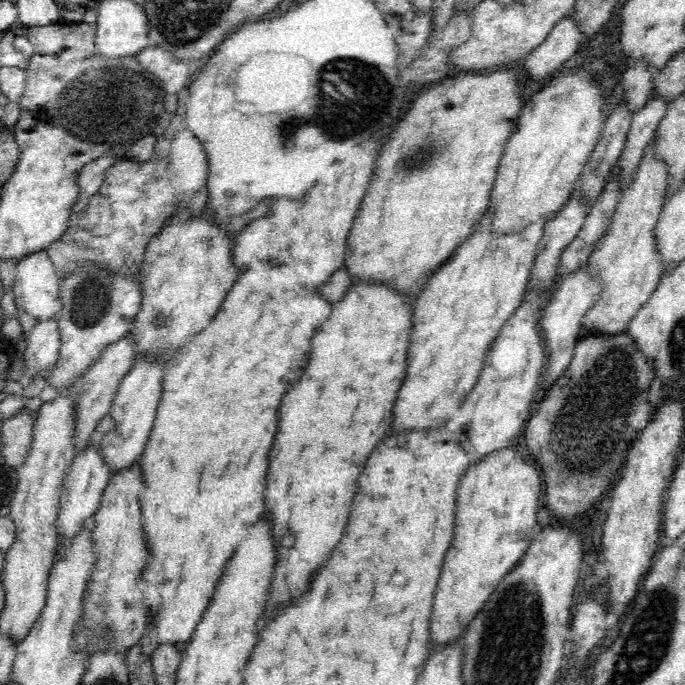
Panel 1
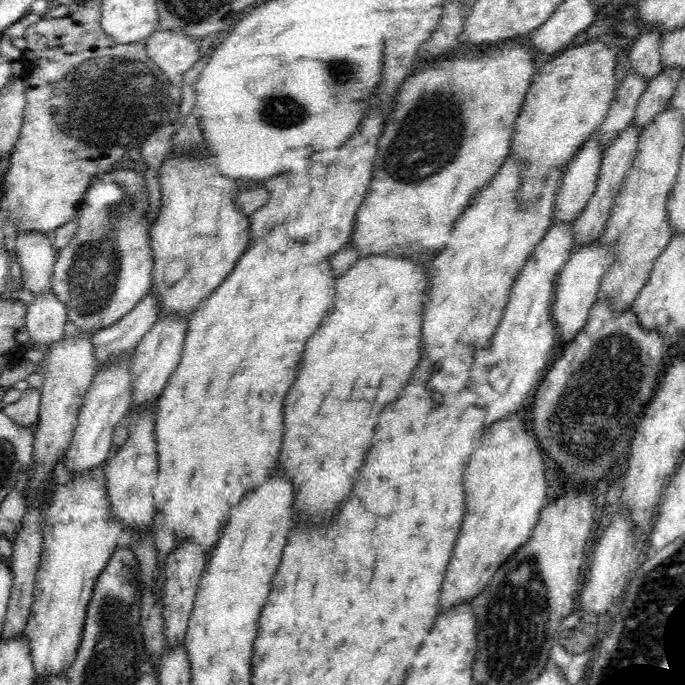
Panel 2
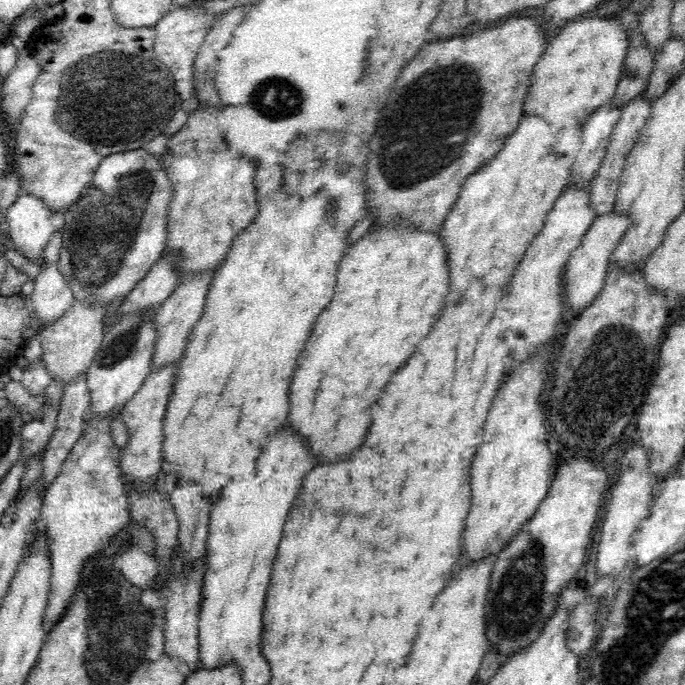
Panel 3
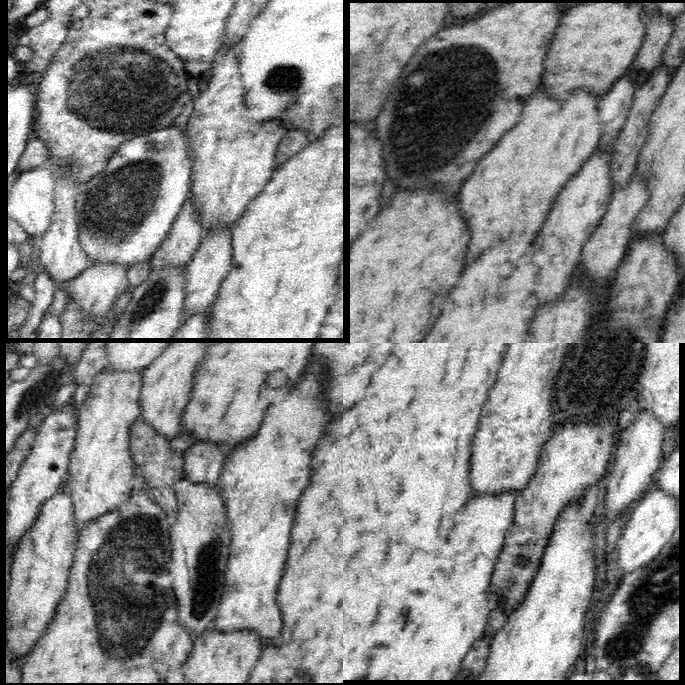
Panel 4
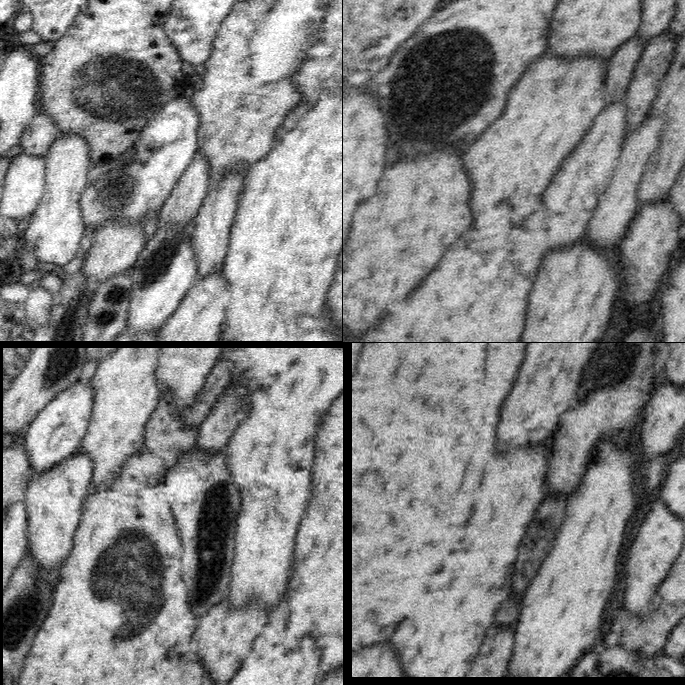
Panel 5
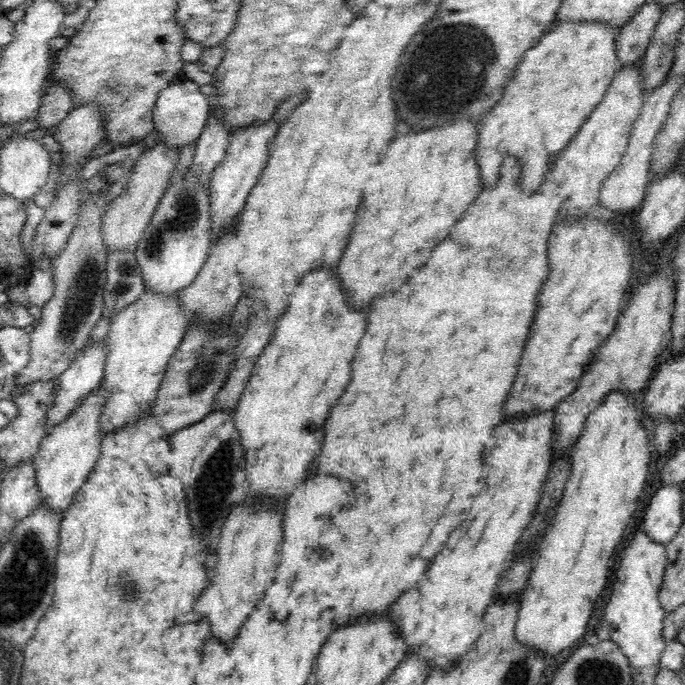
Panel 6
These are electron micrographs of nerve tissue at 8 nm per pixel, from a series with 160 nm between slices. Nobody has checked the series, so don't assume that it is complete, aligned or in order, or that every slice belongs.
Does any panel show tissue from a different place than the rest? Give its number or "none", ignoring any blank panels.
none

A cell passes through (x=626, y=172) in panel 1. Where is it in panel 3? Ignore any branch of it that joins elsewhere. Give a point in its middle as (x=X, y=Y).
(x=671, y=62)

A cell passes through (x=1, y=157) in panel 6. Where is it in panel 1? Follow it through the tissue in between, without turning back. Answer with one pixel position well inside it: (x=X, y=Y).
(x=37, y=288)

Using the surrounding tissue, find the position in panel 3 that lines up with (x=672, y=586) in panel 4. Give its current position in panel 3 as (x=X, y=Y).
(x=679, y=592)

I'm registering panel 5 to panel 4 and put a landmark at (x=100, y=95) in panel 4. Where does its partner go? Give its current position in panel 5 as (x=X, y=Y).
(x=91, y=98)

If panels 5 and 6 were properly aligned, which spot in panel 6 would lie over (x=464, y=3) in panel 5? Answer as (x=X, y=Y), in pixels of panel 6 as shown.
(x=465, y=4)

